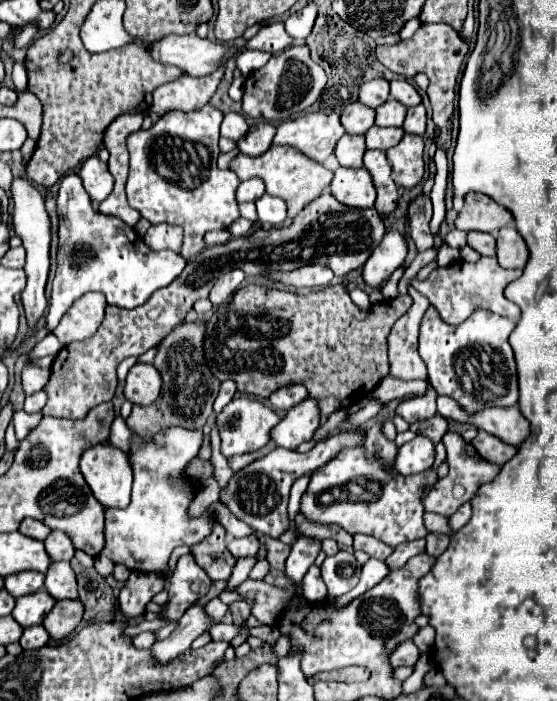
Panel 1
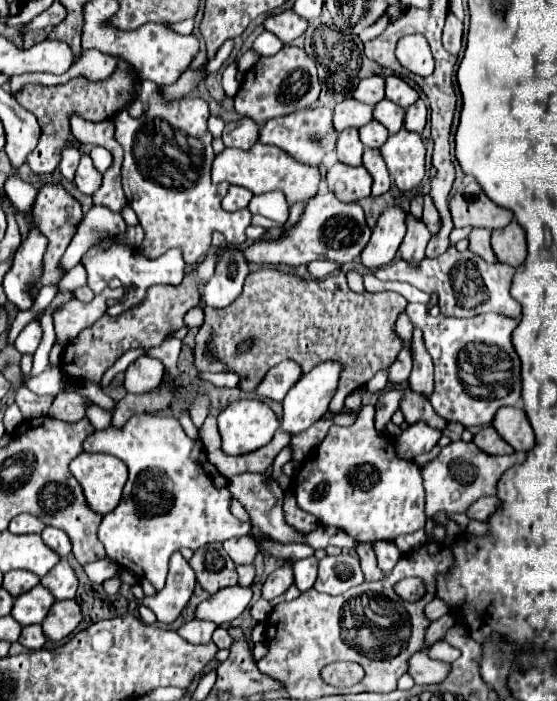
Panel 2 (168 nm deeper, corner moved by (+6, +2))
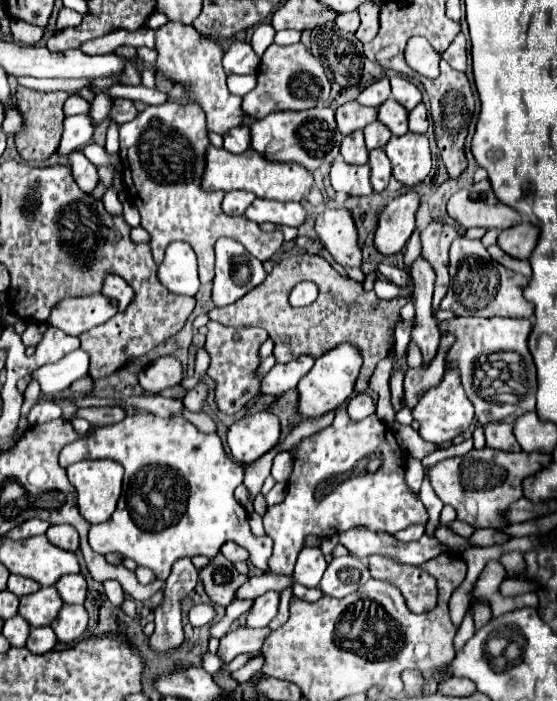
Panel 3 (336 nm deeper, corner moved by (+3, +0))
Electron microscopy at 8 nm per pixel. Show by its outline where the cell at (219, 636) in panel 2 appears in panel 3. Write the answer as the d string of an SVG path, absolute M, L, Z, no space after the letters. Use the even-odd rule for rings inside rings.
M237 628L237 630L231 630L227 632L223 638L221 638L221 644L219 644L219 650L217 650L217 656L221 658L223 664L229 664L235 656L239 654L245 654L245 652L259 652L261 646L263 646L263 640L267 638L271 630L269 628L263 628L263 630L253 630L253 628Z

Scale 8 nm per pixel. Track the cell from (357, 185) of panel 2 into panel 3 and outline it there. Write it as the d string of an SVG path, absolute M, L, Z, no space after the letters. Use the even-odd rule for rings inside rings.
M335 162L331 166L331 184L337 192L351 196L369 196L373 192L369 182L369 164L353 166L347 162Z

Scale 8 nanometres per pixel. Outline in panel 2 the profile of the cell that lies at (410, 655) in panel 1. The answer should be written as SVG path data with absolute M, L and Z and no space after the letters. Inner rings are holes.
M416 652L408 658L408 674L416 684L436 684L448 676L448 664L432 660L424 652Z

